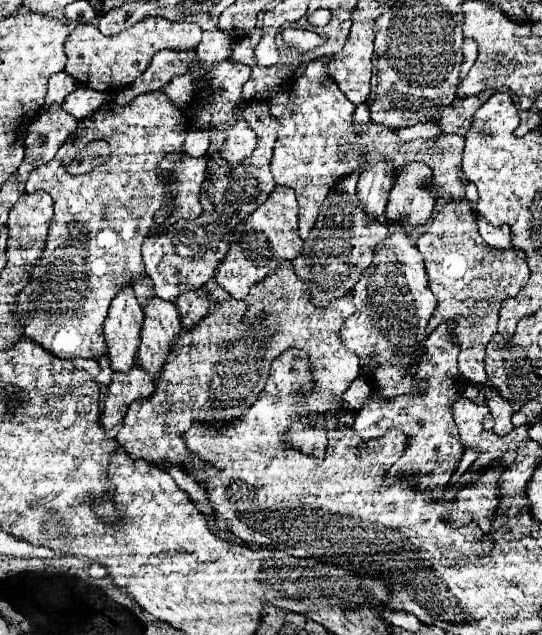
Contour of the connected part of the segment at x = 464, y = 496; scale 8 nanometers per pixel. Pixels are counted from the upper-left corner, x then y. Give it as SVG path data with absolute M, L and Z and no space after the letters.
M500 468L486 472L486 482L470 484L458 490L454 506L442 518L450 522L454 528L462 528L470 522L476 522L484 534L490 534L492 518L498 510L498 482L500 482Z

